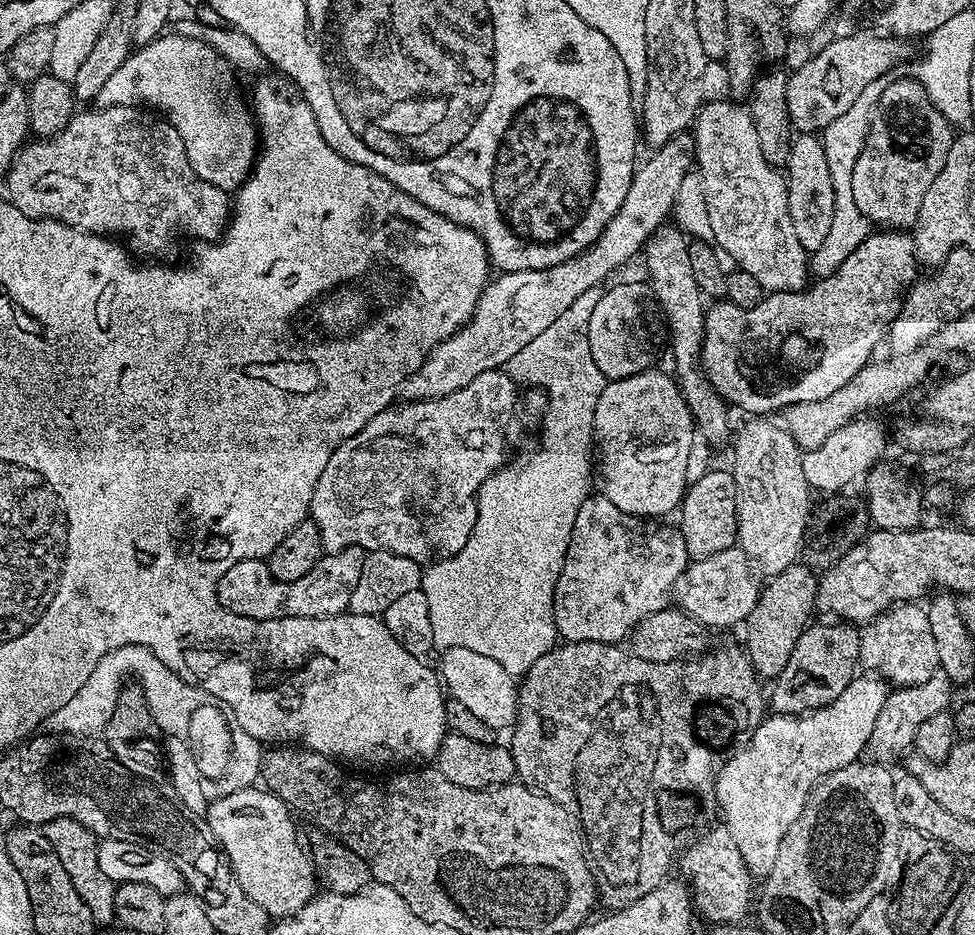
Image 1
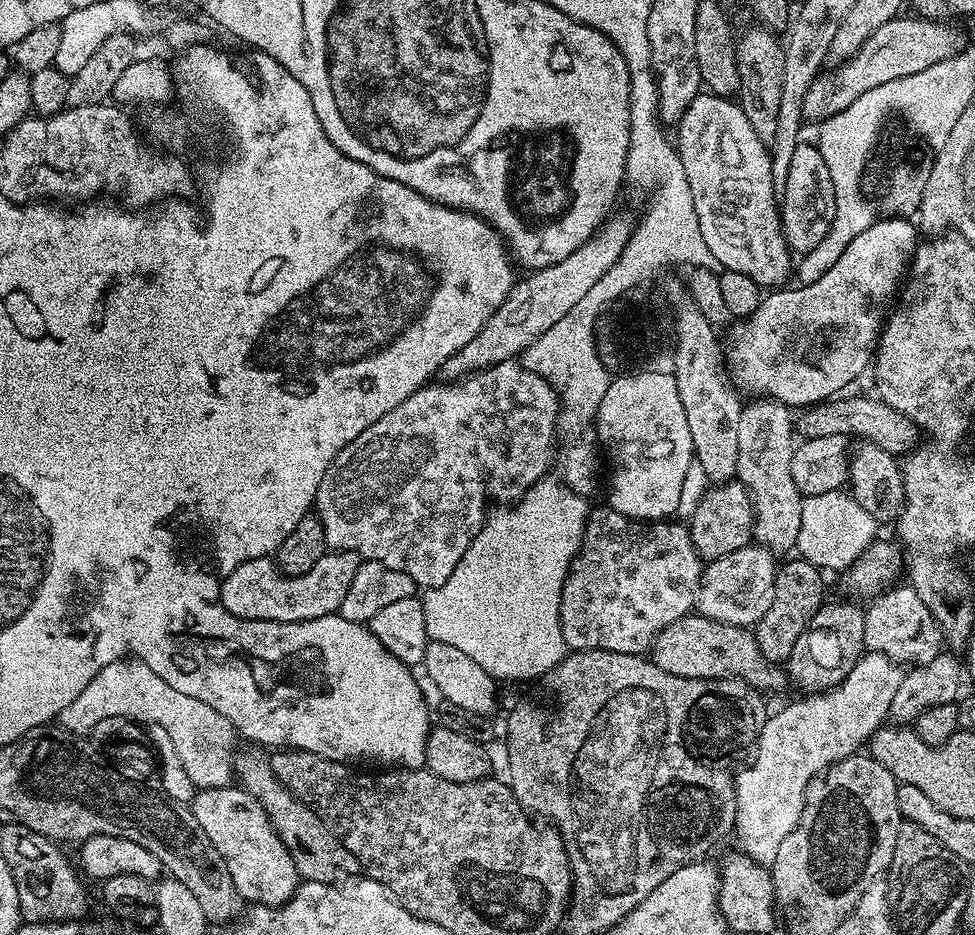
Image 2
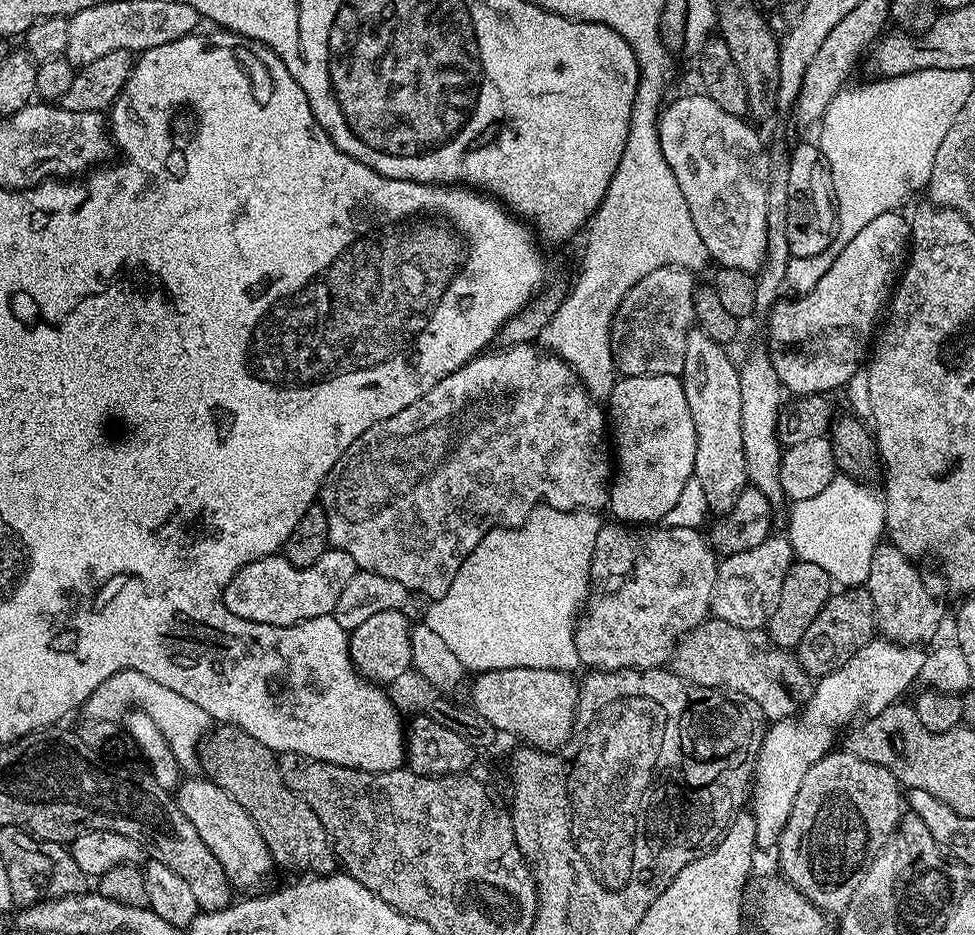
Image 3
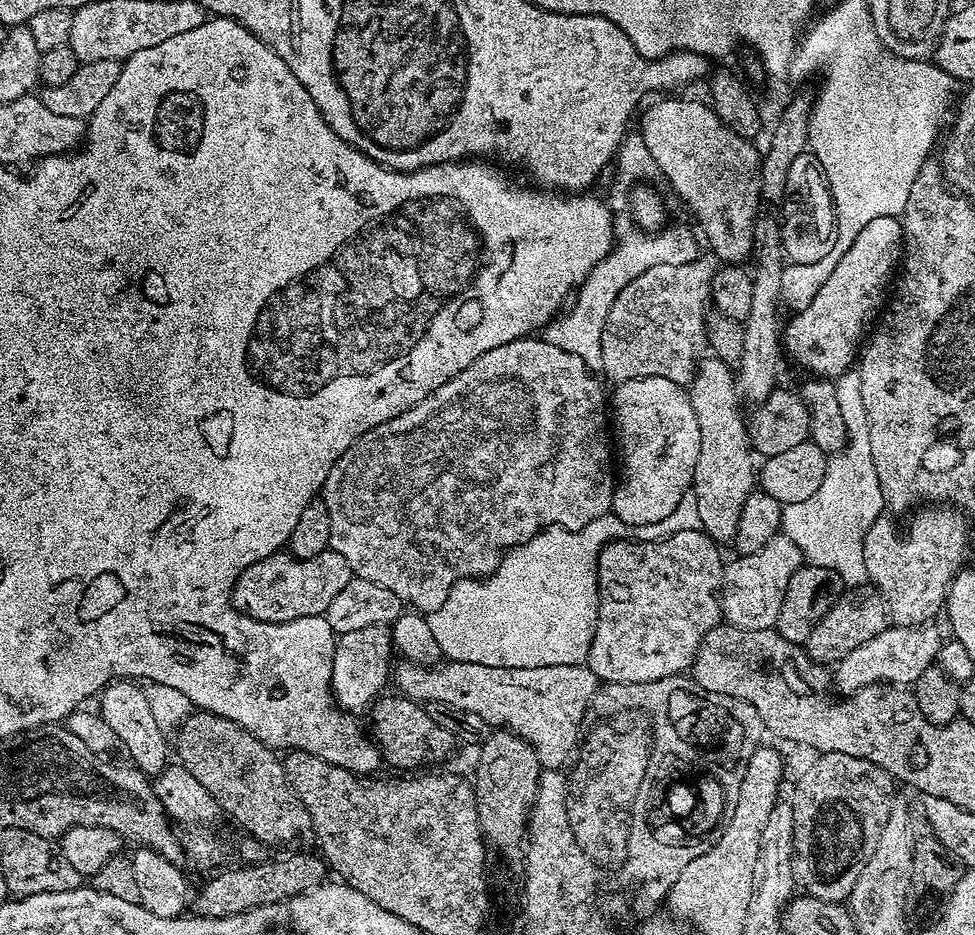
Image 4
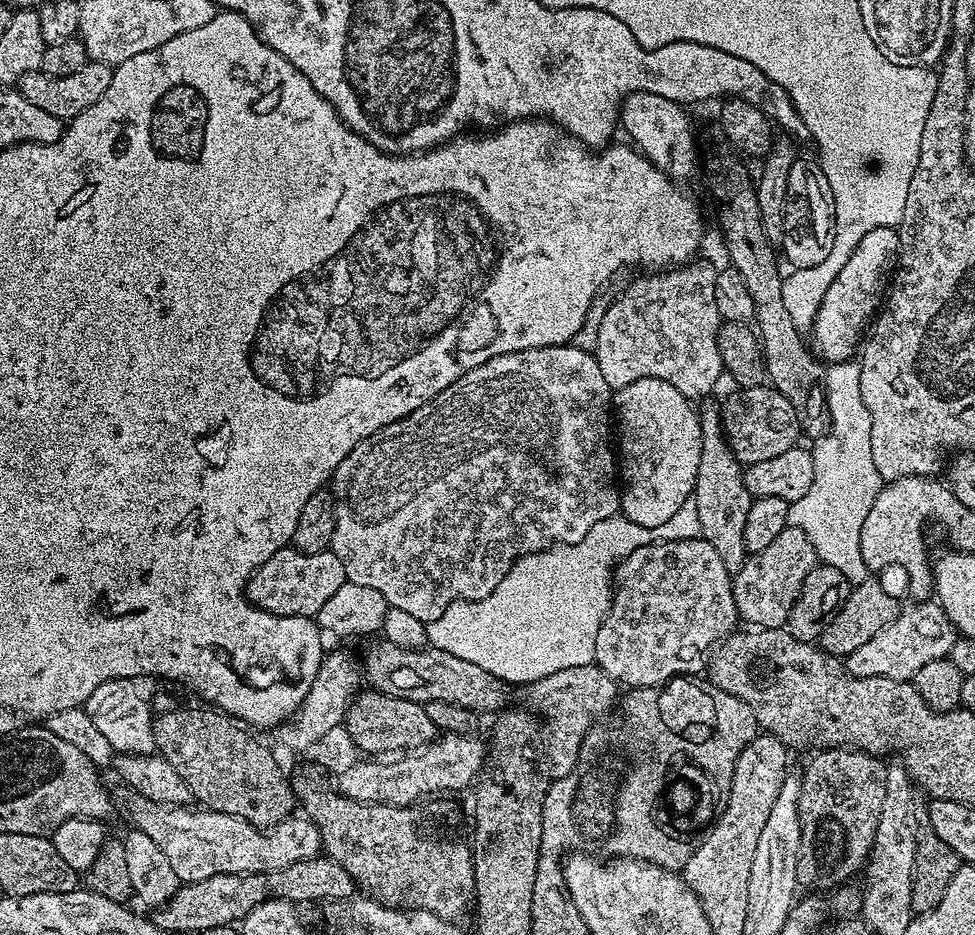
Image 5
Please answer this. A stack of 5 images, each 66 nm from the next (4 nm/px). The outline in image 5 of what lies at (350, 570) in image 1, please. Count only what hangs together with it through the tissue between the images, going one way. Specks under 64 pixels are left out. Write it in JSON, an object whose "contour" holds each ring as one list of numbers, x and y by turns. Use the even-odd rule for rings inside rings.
{"contour":[[294,547,270,554,248,580,246,595,256,608,279,616,307,616,314,618,325,602,333,596,338,586,346,583,346,570,332,551,302,554]]}

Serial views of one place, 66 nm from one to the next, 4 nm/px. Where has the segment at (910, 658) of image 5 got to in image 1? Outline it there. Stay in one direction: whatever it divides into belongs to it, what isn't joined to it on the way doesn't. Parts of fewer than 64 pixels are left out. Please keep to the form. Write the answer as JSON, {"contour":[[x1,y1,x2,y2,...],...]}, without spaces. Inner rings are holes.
{"contour":[[872,674,857,675,856,679,850,682,850,686,846,686,846,690,842,690,842,694,838,694,838,698,834,698,834,702,830,702,826,706,815,708,814,711,803,714,772,714,769,715,769,720,767,718,761,719,760,725,752,731,751,736,747,737,743,747,733,751,725,760,724,767,716,776,716,803,722,813,722,820,724,816,723,827,734,838,734,846,738,846,738,854,742,856,742,862,746,862,748,872,753,878,763,878,770,874,771,868,774,867,774,857,778,855,778,846,782,846,782,838,786,838,786,830,790,830,790,826,794,826,798,814,802,814,804,803,807,802,808,795,812,793,813,788,834,770,847,764,857,763,861,759,862,753,867,747,868,738,874,730,874,722,878,722,878,714,882,711,888,694,889,689,886,687,885,681]]}

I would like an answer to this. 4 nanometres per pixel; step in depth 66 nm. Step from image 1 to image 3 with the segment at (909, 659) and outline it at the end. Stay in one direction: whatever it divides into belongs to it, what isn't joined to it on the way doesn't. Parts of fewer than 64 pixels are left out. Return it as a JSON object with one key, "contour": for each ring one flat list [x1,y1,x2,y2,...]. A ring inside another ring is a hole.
{"contour":[[881,542,876,546,876,553,870,562,870,574,866,585,868,593,874,598,876,627,879,635,896,644,927,645,927,640,937,639,936,631,940,628,940,619,944,612,940,604,928,593,920,572,913,561,903,556,891,542]]}

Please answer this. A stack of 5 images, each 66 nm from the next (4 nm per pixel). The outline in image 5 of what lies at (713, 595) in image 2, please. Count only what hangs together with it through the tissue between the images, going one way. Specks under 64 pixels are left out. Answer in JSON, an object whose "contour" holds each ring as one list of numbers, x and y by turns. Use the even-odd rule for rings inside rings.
{"contour":[[791,526,784,528,766,550,751,553,732,576,732,593,739,619,749,620,752,623,749,625,756,628,784,628,806,574,810,574,817,563,816,551,806,534]]}

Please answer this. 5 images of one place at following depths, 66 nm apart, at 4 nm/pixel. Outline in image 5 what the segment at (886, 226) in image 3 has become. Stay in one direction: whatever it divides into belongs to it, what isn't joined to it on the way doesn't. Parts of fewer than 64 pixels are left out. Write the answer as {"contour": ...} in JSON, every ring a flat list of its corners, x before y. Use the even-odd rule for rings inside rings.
{"contour":[[875,228,860,239,842,270,838,270,838,278,830,282,830,290,826,290,826,298,822,298,822,306,810,329,811,347,821,361,841,364,857,355,866,329,885,299,886,285,897,267,899,254,900,233,896,228]]}

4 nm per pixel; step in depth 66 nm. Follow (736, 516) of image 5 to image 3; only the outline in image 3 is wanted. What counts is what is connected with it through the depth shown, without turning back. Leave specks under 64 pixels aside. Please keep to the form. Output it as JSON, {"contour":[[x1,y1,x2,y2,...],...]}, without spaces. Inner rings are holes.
{"contour":[[693,330,686,338,685,368,682,375,686,406,690,406,690,418,694,418,696,453,694,454,694,478,702,482,709,509,716,514,727,514,734,506,738,494,748,484,748,471,742,442,742,386,740,369,728,357,728,348,710,338,703,330]]}

